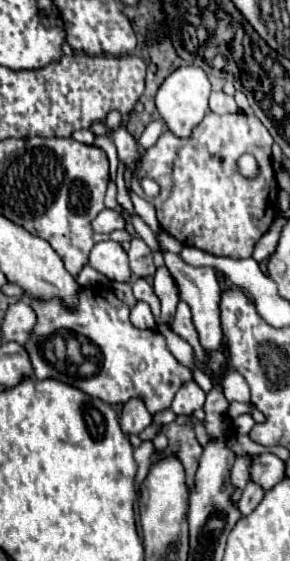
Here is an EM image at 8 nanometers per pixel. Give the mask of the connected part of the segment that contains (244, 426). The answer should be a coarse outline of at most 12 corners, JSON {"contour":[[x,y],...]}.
{"contour":[[251,414],[233,420],[237,434],[249,434],[255,420]]}

